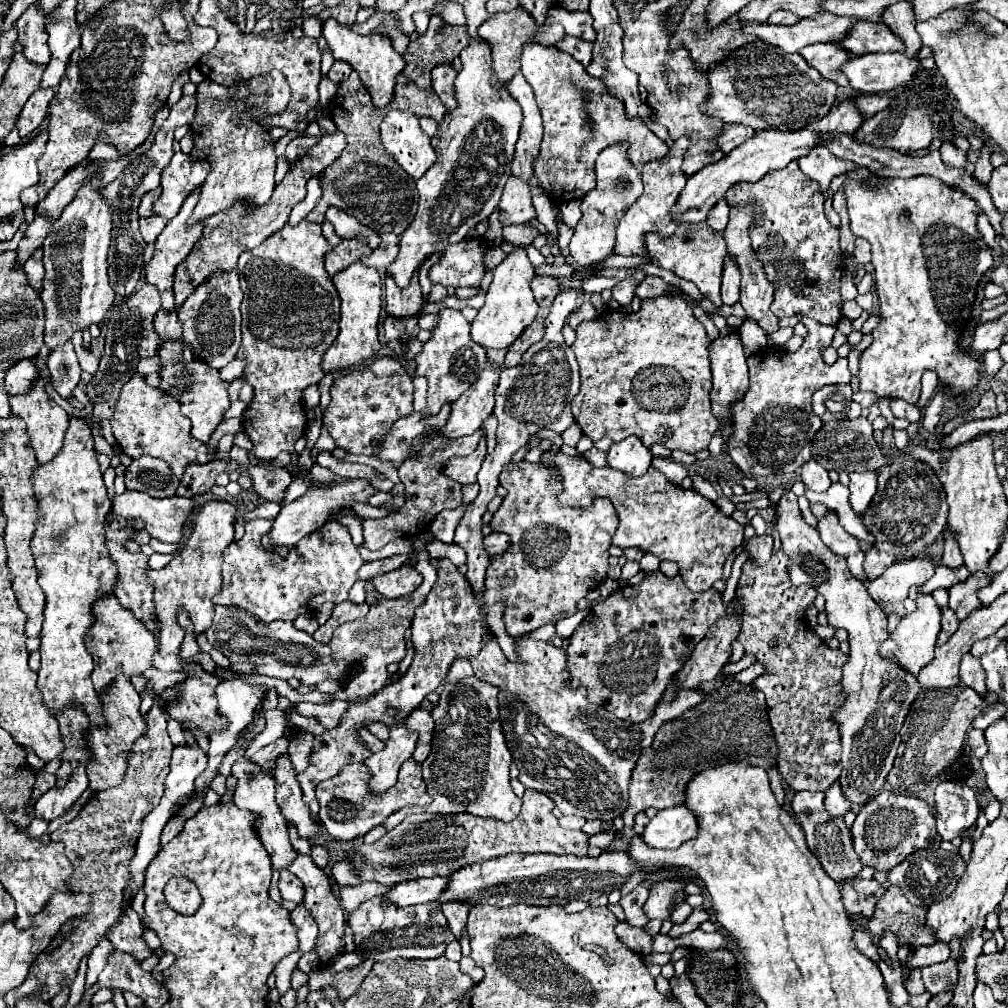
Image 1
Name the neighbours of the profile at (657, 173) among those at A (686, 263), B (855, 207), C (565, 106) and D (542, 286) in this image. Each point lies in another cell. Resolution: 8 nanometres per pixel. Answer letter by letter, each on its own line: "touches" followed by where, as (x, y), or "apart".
A: touches (656, 235)
B: apart
C: touches (654, 160)
D: apart

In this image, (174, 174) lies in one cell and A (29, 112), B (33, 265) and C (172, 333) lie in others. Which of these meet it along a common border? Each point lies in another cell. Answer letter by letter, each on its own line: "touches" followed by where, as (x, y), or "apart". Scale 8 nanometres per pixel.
A: apart
B: apart
C: apart

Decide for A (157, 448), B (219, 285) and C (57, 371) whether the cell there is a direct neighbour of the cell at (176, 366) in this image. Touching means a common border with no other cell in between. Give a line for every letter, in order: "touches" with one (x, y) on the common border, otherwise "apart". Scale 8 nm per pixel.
A: touches (183, 414)
B: touches (197, 357)
C: apart

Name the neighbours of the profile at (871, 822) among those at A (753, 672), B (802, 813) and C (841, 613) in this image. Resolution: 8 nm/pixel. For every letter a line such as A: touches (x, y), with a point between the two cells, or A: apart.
A: apart
B: touches (854, 849)
C: touches (870, 800)

